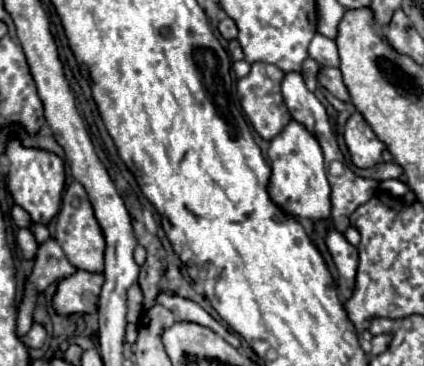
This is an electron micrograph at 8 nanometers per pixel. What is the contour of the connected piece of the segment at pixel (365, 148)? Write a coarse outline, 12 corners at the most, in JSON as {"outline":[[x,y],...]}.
{"outline":[[359,111],[345,125],[351,161],[361,169],[381,159],[385,145]]}

